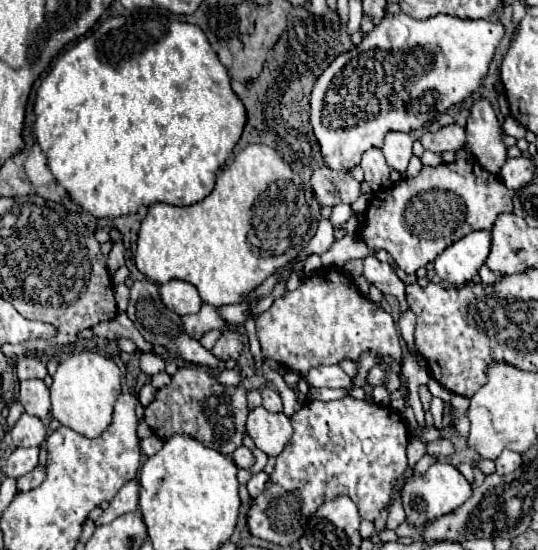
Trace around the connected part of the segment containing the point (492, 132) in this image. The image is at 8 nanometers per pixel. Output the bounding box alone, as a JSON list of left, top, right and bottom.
[467,96,507,174]

